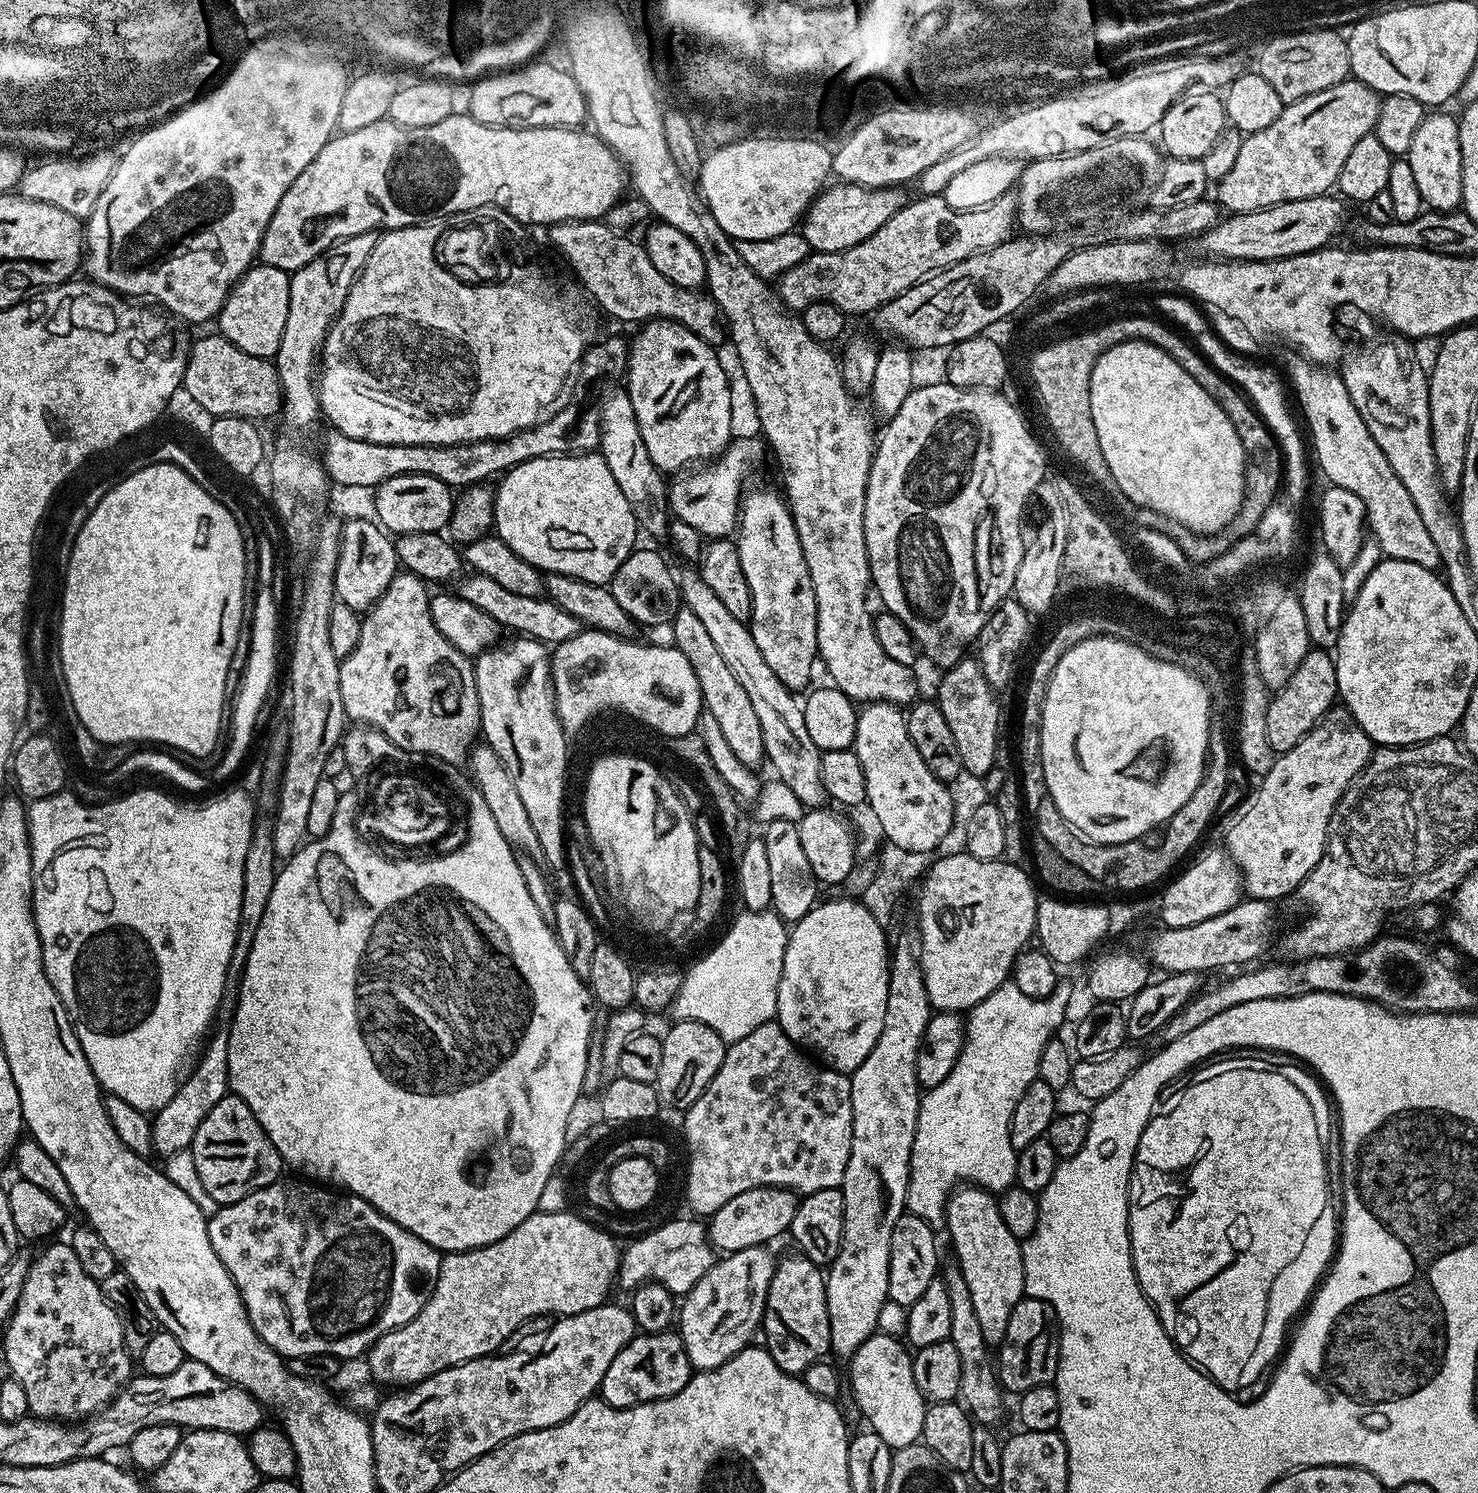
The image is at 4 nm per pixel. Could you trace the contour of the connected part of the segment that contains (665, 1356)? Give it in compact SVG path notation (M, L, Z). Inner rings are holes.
M675 1331L637 1334L610 1362L598 1392L604 1401L615 1408L633 1408L651 1400L661 1400L674 1395L694 1375L694 1367L688 1360L687 1350Z

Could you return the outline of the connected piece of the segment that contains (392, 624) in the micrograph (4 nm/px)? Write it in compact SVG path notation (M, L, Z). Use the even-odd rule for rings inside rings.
M401 571L393 578L387 592L379 603L372 606L371 610L363 617L360 626L360 637L358 638L358 646L342 661L340 665L341 672L341 692L342 706L345 707L345 714L349 721L355 722L360 726L376 728L386 738L390 738L390 742L401 753L403 752L425 752L428 756L440 760L444 764L463 765L469 759L470 753L473 751L474 745L478 740L480 732L480 703L478 702L478 690L476 689L476 670L473 661L464 653L459 652L447 638L438 630L438 626L434 626L434 618L432 617L432 601L430 592L427 592L425 581L417 576L413 576L410 572Z

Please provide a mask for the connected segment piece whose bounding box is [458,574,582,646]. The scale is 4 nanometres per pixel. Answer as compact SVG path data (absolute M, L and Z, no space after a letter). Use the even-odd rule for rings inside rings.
M468 574L458 588L458 595L466 602L470 602L470 606L478 606L478 610L490 614L490 618L499 622L501 629L513 628L521 637L538 640L545 646L555 646L563 640L569 640L582 628L579 620L574 619L557 604L553 604L551 600L537 596L522 598L522 594L514 594L503 586L498 586L494 578L486 578L479 574Z

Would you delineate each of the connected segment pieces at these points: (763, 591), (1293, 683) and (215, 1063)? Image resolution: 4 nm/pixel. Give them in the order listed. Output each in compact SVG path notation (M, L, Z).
M772 492L747 495L742 502L734 543L752 595L750 627L754 642L758 642L762 658L766 658L770 670L778 674L784 685L793 690L807 689L813 683L812 667L818 664L816 595L787 503Z
M1309 650L1306 658L1298 662L1298 670L1294 670L1293 677L1286 686L1280 688L1269 699L1266 710L1266 738L1270 738L1270 746L1277 752L1289 752L1311 728L1316 727L1338 700L1336 687L1338 674L1335 659L1327 651Z
M220 1034L208 1044L208 1049L196 1064L196 1069L188 1076L188 1081L181 1083L176 1093L155 1113L151 1121L152 1148L161 1152L161 1157L173 1156L176 1152L191 1149L192 1139L202 1126L202 1118L222 1102L224 1096L229 1095L228 1086L228 1037Z

